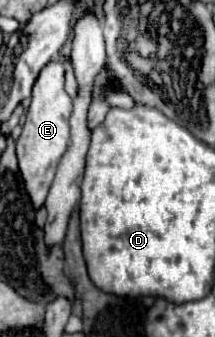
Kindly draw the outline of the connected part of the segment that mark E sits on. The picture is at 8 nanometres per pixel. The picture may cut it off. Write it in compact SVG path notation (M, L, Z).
M53 58L43 66L39 72L35 84L33 84L33 96L31 96L31 106L27 110L27 118L23 124L21 138L17 140L17 158L19 158L19 170L25 180L27 194L31 196L31 202L35 208L39 208L47 192L51 188L51 182L55 178L57 164L67 150L71 136L69 136L69 116L73 110L73 100L65 92L65 68L61 58Z

